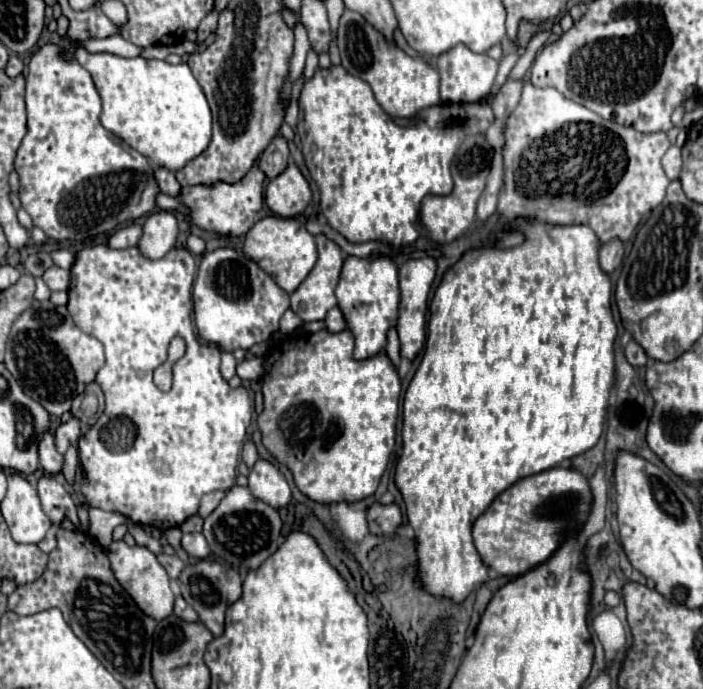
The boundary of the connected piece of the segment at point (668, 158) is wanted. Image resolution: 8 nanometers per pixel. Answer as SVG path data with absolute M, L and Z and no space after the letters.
M671 145L669 151L663 155L663 169L669 179L677 179L681 171L681 147Z

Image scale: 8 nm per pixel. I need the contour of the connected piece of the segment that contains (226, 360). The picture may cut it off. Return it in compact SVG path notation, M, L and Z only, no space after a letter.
M223 351L221 353L221 375L223 375L225 381L229 381L235 375L235 365L237 365L235 357L231 353L225 353Z

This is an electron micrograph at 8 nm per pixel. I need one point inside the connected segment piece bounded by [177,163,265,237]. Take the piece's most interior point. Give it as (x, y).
(228, 208)

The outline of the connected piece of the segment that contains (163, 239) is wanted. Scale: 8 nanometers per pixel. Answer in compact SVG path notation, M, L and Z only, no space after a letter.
M153 213L143 223L143 235L137 241L137 249L145 259L157 261L175 247L177 233L177 219L173 213Z

